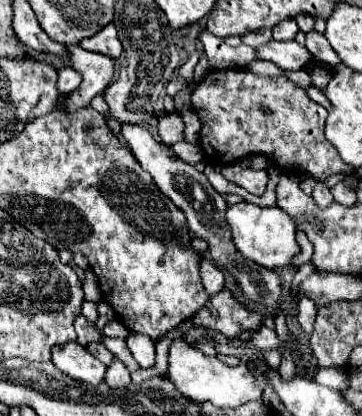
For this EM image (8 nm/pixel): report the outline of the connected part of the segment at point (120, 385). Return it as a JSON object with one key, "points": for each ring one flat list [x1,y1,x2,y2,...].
{"points":[[114,359,114,363,106,371,106,383,108,383,108,387,112,387,112,389,124,389,124,387,128,387,130,381,132,379,130,379,128,369,118,359]]}

